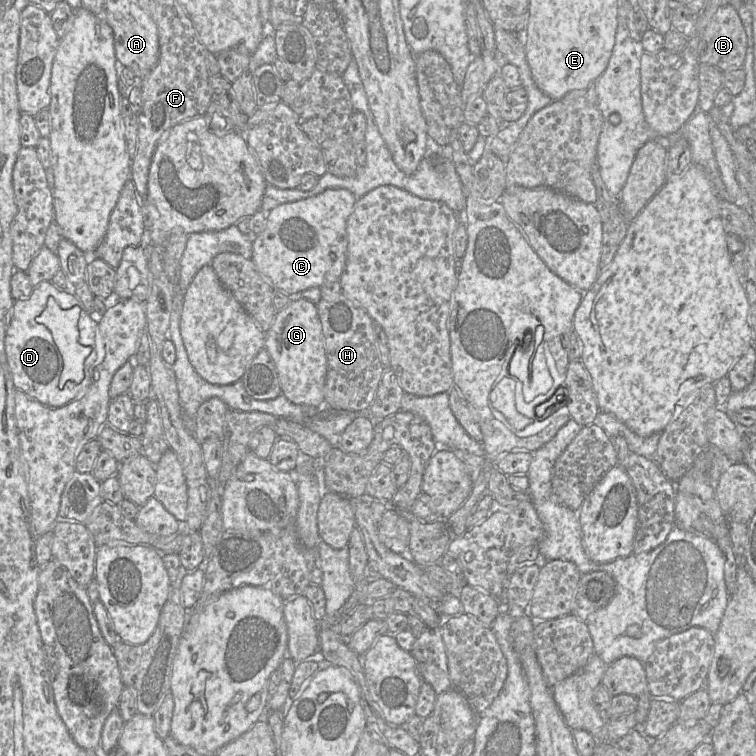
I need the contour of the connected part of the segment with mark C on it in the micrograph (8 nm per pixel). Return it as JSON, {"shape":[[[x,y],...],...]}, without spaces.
{"shape":[[[335,188],[327,189],[311,198],[279,205],[269,212],[265,230],[253,241],[251,260],[274,289],[288,296],[309,288],[320,288],[327,282],[339,281],[347,259],[347,220],[356,201],[349,190]]]}

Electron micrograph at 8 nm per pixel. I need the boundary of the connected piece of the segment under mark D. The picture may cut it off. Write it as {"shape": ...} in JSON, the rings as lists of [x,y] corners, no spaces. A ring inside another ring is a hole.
{"shape":[[[43,281],[34,287],[26,299],[15,300],[12,316],[6,330],[5,352],[13,383],[29,397],[48,407],[61,407],[82,398],[89,388],[67,380],[63,388],[59,380],[64,365],[62,354],[54,342],[50,330],[36,321],[46,307],[48,297],[53,297],[62,309],[79,305],[80,301],[64,289],[56,287],[52,281]]]}

